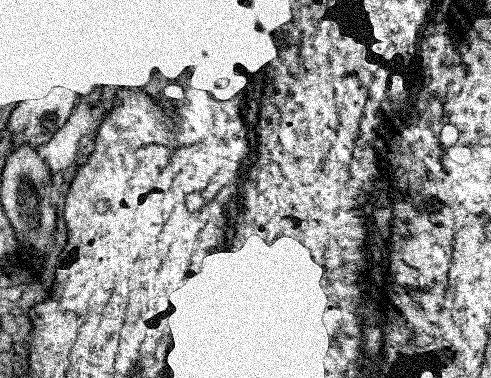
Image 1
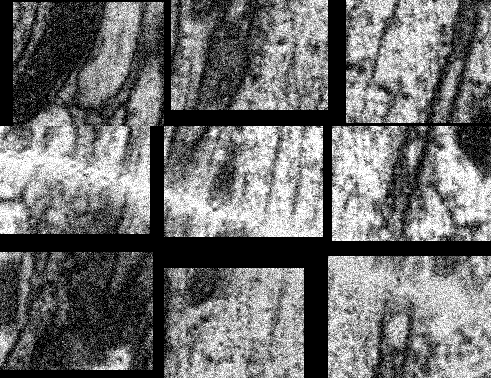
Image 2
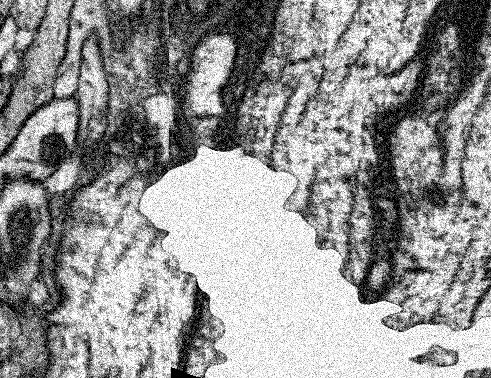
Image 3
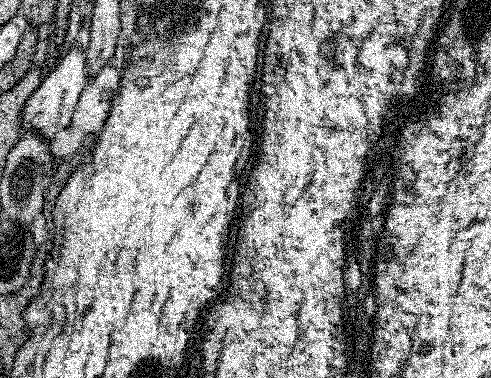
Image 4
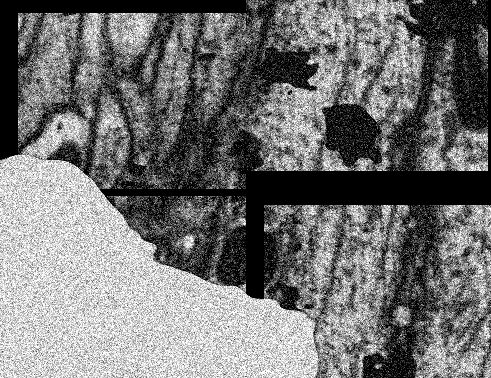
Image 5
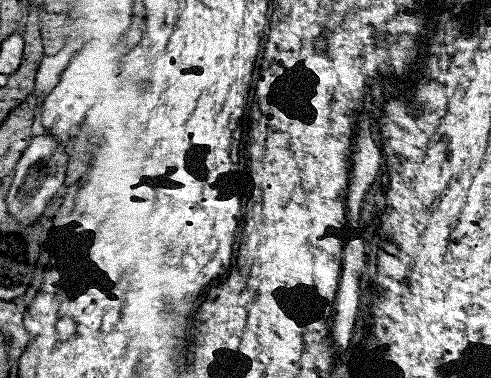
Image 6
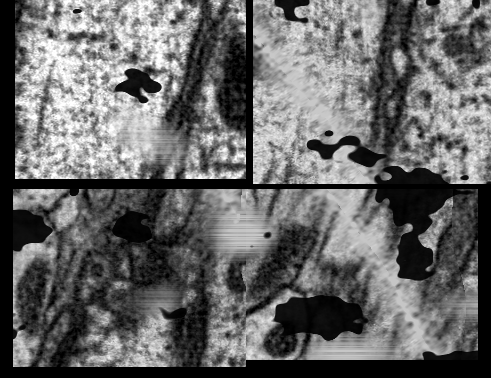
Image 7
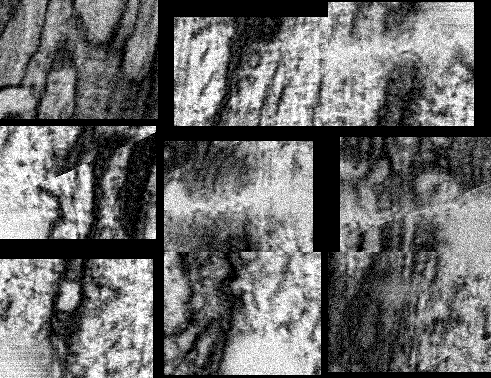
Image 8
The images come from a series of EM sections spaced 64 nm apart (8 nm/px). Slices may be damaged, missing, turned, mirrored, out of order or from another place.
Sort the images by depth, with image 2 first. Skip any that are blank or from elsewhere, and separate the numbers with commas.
2, 7, 5, 8, 3, 1, 4, 6

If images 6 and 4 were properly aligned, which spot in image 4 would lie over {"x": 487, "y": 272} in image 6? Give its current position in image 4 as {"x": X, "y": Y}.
{"x": 481, "y": 263}

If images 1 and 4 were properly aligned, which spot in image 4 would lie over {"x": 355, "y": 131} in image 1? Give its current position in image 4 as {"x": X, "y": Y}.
{"x": 359, "y": 130}

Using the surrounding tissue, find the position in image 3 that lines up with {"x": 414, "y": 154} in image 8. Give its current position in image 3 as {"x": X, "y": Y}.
{"x": 97, "y": 164}

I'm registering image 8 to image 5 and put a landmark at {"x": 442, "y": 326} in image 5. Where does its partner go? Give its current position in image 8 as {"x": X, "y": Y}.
{"x": 109, "y": 301}

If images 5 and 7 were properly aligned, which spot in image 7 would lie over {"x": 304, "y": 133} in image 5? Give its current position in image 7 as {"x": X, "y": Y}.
{"x": 70, "y": 111}

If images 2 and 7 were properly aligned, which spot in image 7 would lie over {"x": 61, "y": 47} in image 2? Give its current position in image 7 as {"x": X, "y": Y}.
{"x": 295, "y": 237}

